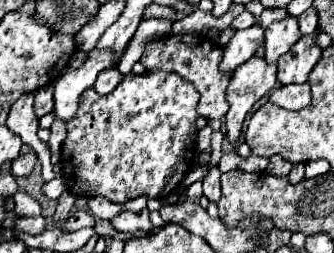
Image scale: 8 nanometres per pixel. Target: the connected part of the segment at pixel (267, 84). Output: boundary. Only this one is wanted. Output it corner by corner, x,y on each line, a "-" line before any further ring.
253,57
251,61
245,61
233,71
233,77
227,87
229,111
225,115
229,143
237,143
245,115
267,91
275,87
275,83
277,67
263,63
261,57

